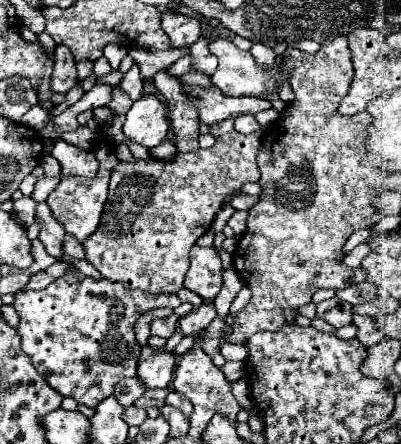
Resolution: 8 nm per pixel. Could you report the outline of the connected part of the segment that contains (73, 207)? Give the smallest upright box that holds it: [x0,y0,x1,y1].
[46,141,120,243]

